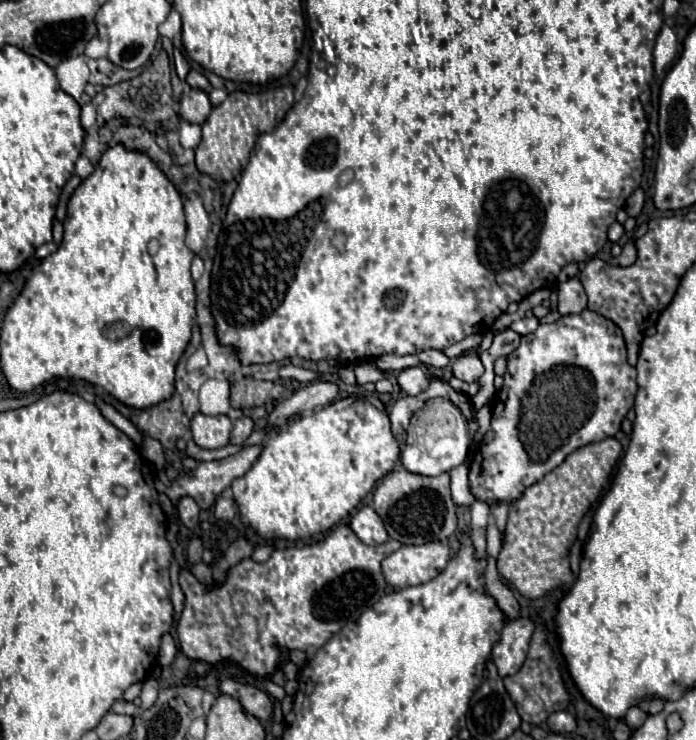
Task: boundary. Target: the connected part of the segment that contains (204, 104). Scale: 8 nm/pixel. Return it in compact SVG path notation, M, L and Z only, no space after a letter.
M191 88L187 94L183 94L180 100L179 114L193 124L203 124L205 116L209 116L211 112L211 102L205 90L199 88Z

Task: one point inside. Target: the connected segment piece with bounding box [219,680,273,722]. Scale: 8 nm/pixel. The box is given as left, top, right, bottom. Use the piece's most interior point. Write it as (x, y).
(255, 701)

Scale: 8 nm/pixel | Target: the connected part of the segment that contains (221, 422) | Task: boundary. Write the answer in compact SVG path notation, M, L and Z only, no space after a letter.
M197 414L191 420L191 432L197 446L205 450L217 450L229 444L231 436L231 420L227 416L205 416Z

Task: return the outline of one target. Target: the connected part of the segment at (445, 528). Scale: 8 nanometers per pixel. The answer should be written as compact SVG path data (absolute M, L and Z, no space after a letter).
M403 468L393 470L377 486L373 494L373 510L385 522L389 538L401 544L425 544L433 540L447 542L447 538L457 530L455 504L449 492L449 474L427 478Z

